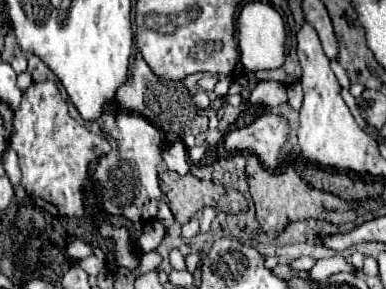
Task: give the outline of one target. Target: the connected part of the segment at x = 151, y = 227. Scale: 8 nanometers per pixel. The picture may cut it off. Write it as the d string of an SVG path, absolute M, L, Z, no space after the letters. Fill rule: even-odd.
M152 219L152 221L142 225L142 231L134 243L142 253L150 253L150 251L156 251L160 247L164 235L166 235L164 225L158 219Z

